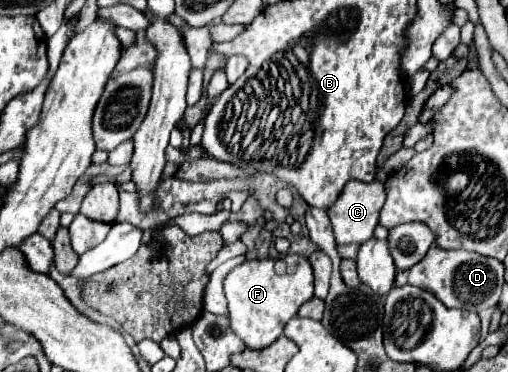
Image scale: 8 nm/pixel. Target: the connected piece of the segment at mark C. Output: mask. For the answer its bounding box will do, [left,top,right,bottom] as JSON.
[329,179,385,243]

